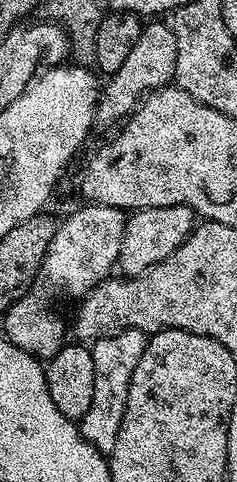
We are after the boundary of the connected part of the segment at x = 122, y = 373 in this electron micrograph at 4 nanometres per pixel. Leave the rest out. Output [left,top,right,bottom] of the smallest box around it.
[80,329,147,455]

